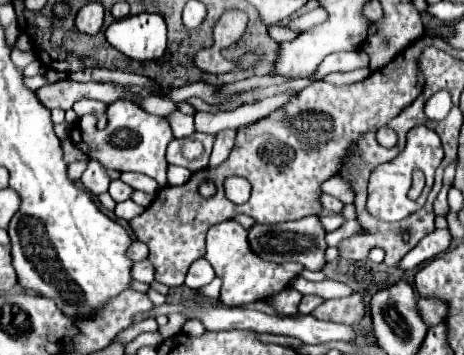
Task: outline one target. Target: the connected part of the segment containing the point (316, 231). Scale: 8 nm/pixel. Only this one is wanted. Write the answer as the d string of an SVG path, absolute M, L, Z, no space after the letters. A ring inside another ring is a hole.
M306 216L294 222L280 222L272 226L254 224L248 232L252 250L270 262L300 262L308 270L322 270L326 264L326 230L318 216Z

